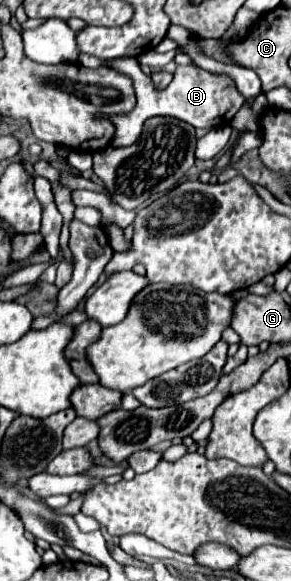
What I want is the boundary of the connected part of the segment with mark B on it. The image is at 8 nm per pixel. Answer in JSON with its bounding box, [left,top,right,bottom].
[107,57,245,147]

